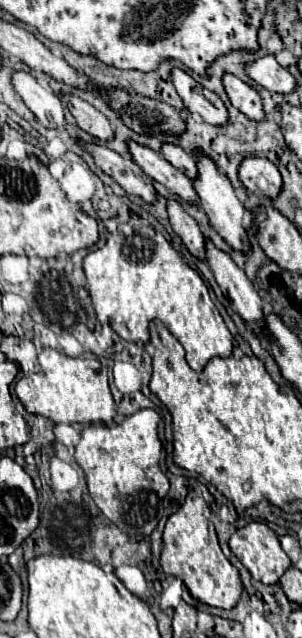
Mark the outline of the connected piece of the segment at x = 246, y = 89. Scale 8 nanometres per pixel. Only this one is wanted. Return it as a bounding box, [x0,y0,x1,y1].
[223,73,263,121]

